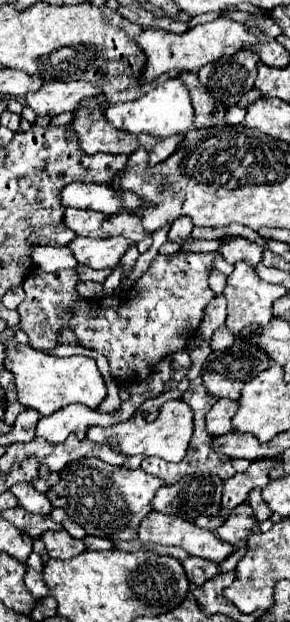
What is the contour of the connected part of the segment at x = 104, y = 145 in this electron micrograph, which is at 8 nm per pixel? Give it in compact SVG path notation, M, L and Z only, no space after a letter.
M95 99L83 101L75 109L75 117L69 125L77 133L79 147L89 155L93 155L97 151L129 155L139 147L137 137L129 137L129 133L123 133L121 129L107 125L103 111Z

